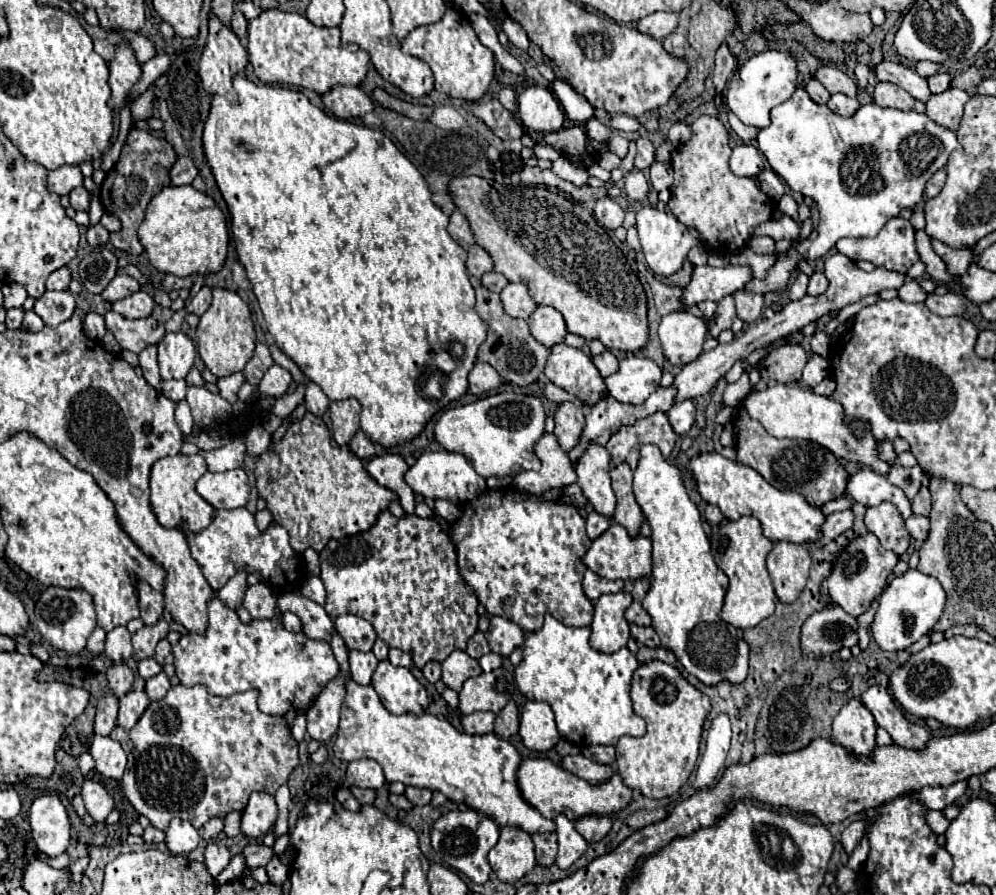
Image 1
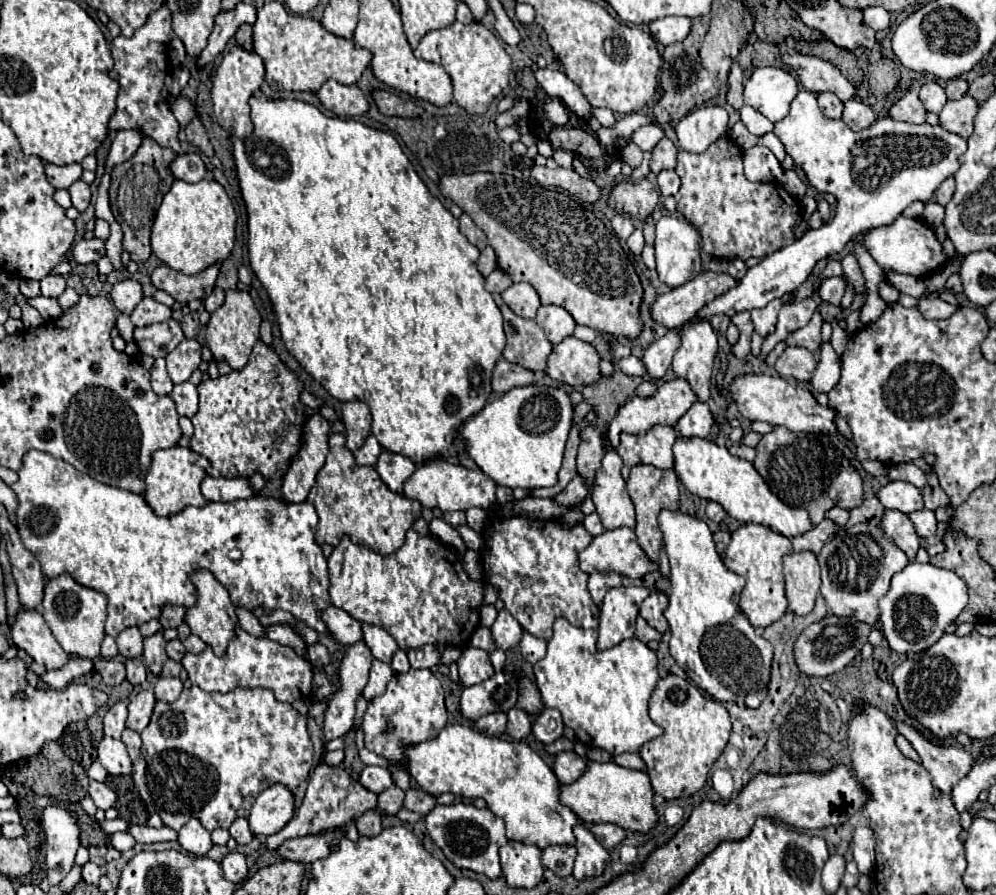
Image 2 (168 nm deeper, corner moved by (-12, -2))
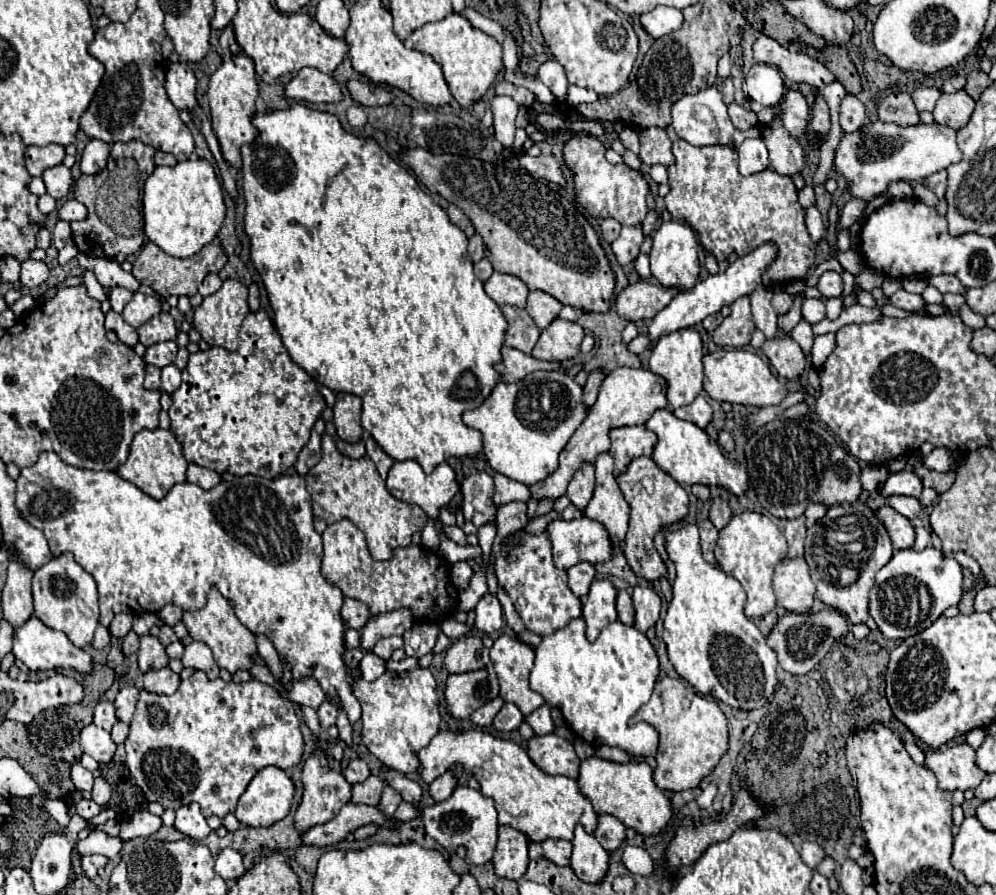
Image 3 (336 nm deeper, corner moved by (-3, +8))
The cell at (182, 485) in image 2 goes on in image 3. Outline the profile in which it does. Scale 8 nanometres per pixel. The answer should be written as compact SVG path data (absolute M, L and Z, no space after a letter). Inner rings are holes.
M142 429L134 435L128 451L128 459L116 469L116 473L134 483L138 489L142 489L146 495L154 499L162 499L176 483L186 481L186 467L188 461L182 455L182 445L174 439L174 435L168 429Z

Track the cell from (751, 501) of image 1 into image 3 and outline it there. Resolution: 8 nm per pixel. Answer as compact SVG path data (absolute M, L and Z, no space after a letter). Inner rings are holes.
M658 409L646 421L646 429L650 429L658 439L652 453L654 463L680 485L694 485L694 483L720 485L732 491L734 495L742 495L748 489L746 465L738 461L730 461L726 455L722 455L718 443L712 441L706 435L706 431L696 427L694 423L678 419L670 409Z

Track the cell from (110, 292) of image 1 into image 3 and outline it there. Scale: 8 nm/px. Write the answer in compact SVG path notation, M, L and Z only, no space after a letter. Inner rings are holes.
M114 287L110 291L110 295L108 295L108 301L112 305L112 311L116 311L116 313L122 313L122 309L126 307L126 303L130 299L132 299L132 293L128 289L124 289L124 287Z

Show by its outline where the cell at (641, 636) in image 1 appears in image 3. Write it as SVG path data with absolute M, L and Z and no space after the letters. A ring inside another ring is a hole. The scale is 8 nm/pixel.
M618 591L616 611L618 611L618 619L624 625L632 625L634 623L634 607L632 607L632 597L630 597L628 591Z

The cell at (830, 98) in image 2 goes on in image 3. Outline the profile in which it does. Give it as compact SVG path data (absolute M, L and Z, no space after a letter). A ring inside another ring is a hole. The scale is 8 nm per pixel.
M818 95L816 97L816 103L814 103L814 109L812 109L812 129L814 133L822 135L826 139L828 131L830 131L830 115L828 115L828 105L826 101Z

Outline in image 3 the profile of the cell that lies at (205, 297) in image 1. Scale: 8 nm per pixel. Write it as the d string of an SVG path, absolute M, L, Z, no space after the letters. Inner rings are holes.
M210 273L210 275L206 275L206 279L202 281L202 287L198 289L198 293L200 293L202 297L206 297L206 295L216 293L220 287L222 287L222 279L220 279L216 273Z

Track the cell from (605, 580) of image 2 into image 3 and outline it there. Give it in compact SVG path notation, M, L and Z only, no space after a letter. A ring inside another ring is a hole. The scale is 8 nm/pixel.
M578 563L578 565L570 567L566 573L568 573L568 587L570 587L570 591L576 597L586 599L590 583L592 583L592 579L596 575L594 565L592 563Z

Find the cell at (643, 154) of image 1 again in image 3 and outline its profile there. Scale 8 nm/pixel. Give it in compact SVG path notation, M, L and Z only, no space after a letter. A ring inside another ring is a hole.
M650 127L640 133L640 159L644 165L672 165L674 155L672 155L672 141L666 135L664 129L660 127Z

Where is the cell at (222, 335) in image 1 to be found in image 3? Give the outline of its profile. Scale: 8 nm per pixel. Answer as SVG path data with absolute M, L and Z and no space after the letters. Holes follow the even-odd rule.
M226 279L224 285L216 293L204 297L202 305L198 309L194 309L194 327L208 345L218 345L228 351L236 351L238 349L238 331L240 331L240 325L248 311L250 309L248 309L246 285L242 285L236 279Z

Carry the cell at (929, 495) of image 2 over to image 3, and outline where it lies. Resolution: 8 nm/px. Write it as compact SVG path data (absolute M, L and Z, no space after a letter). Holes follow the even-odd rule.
M916 465L914 473L922 479L924 487L932 487L936 489L938 493L944 493L952 487L954 479L956 479L956 469L952 471L946 471L946 473L940 473L940 471L932 471L932 469L926 469L924 465Z

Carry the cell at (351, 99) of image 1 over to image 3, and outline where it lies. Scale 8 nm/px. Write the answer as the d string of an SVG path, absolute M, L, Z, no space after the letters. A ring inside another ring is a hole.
M310 67L298 71L298 75L286 85L284 95L288 99L310 103L336 103L342 99L340 85L334 77Z

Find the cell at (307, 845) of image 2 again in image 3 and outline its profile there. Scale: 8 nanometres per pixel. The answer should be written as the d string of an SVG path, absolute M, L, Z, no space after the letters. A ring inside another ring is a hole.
M346 803L334 819L326 821L322 825L316 825L316 827L308 829L306 833L302 833L302 843L304 845L326 847L330 843L342 841L348 833L352 833L358 827L368 825L368 823L374 823L378 827L394 829L394 823L388 817L384 817L376 807Z

